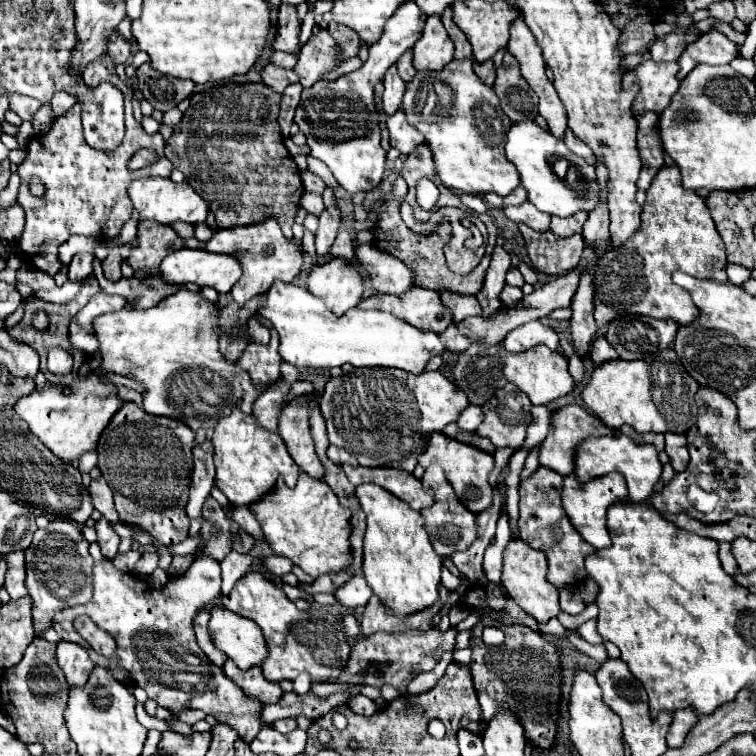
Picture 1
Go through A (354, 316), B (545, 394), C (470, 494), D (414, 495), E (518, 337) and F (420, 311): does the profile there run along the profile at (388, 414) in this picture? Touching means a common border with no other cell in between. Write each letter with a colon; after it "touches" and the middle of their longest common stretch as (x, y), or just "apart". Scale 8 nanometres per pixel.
A: touches (391, 367)
B: touches (461, 391)
C: touches (426, 444)
D: touches (387, 467)
E: apart
F: apart

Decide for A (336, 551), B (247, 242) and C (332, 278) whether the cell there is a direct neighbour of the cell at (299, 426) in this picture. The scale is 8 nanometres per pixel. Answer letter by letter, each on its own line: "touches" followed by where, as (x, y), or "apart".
A: touches (311, 476)
B: apart
C: apart

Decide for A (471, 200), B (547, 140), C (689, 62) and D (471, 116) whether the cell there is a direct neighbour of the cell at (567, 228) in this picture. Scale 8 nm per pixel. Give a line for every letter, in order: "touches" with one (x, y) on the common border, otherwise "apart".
A: apart
B: touches (570, 215)
C: apart
D: apart

